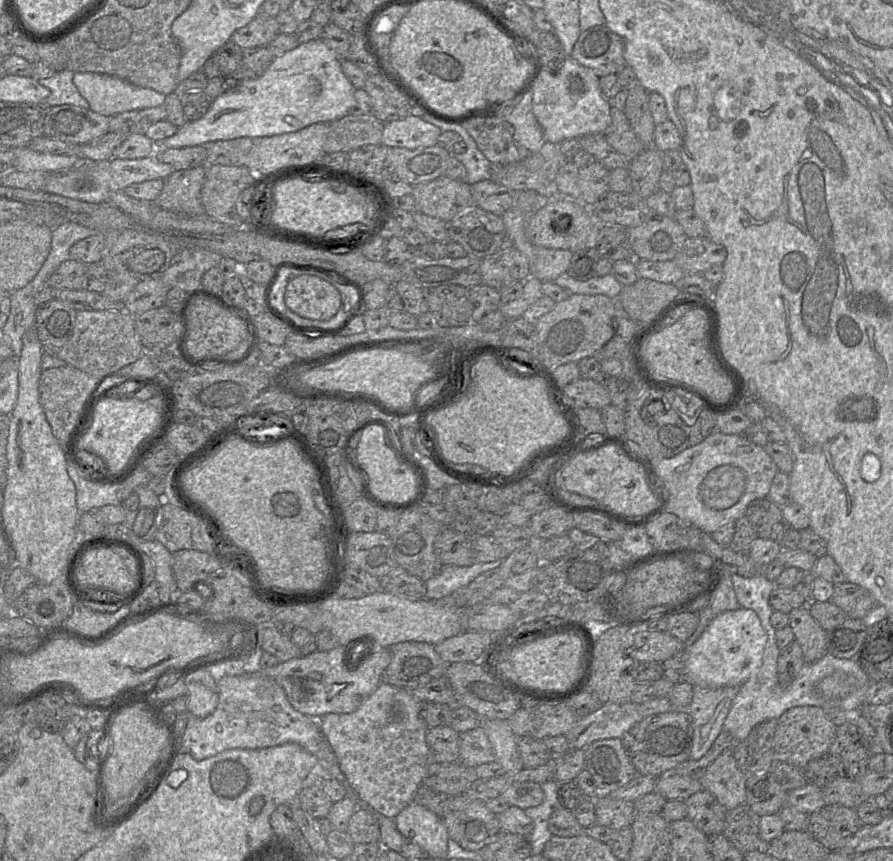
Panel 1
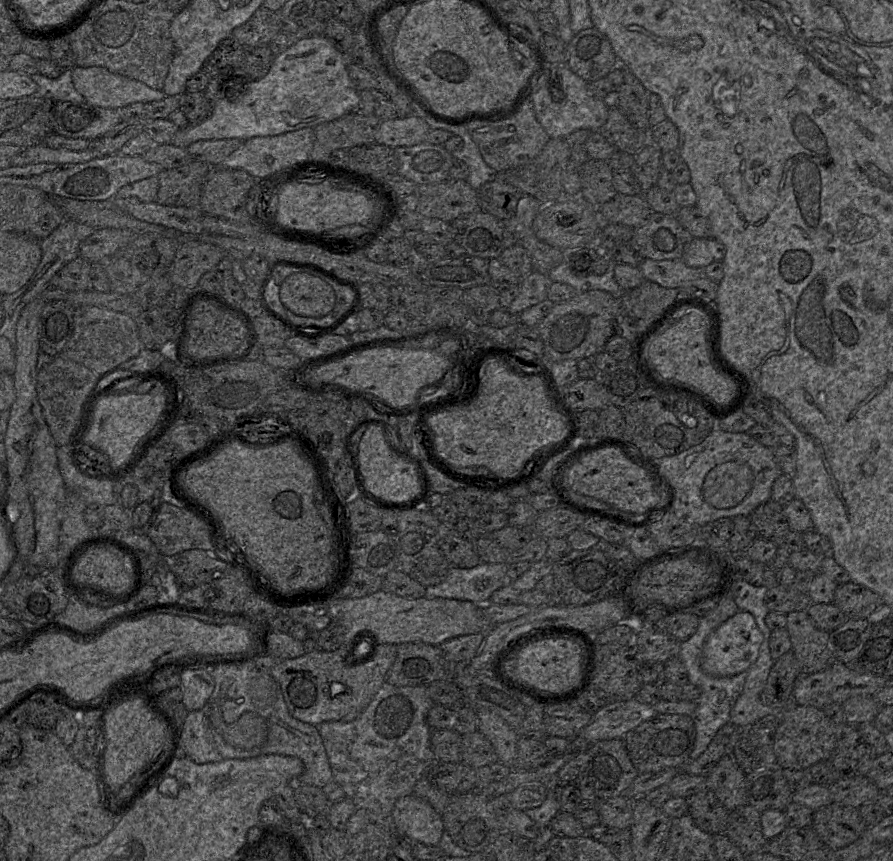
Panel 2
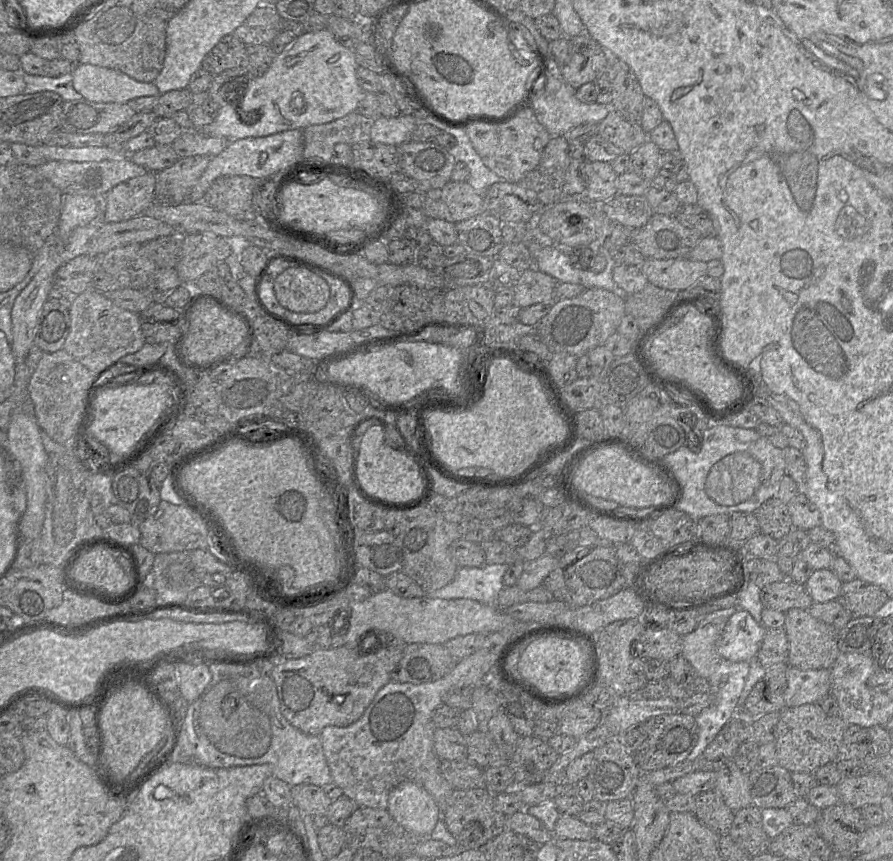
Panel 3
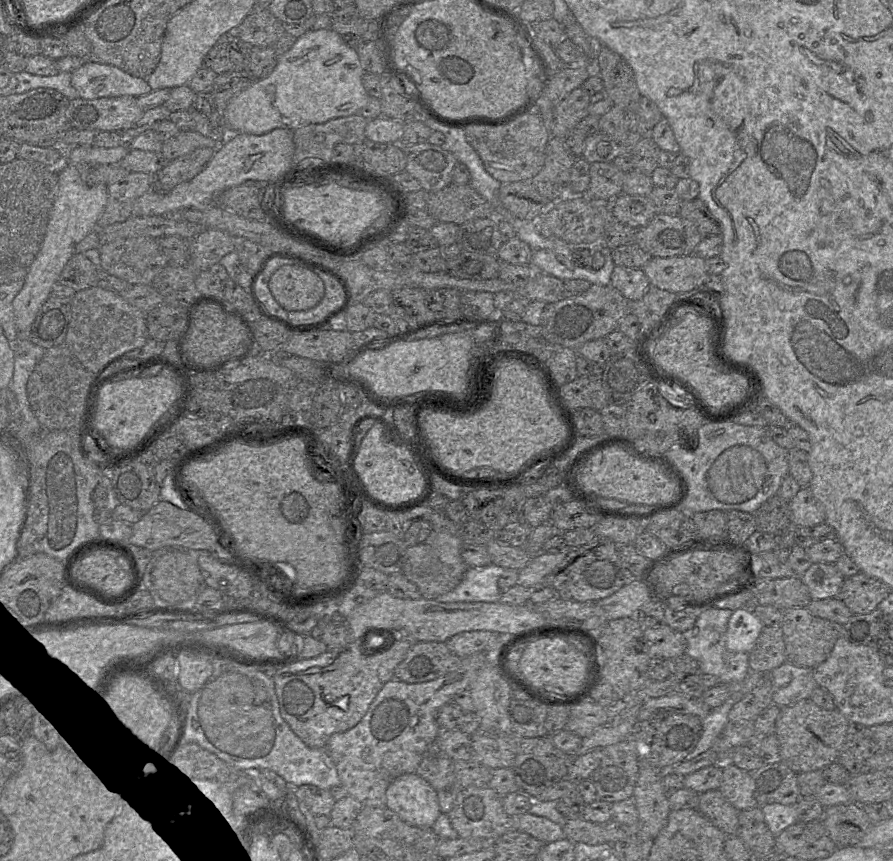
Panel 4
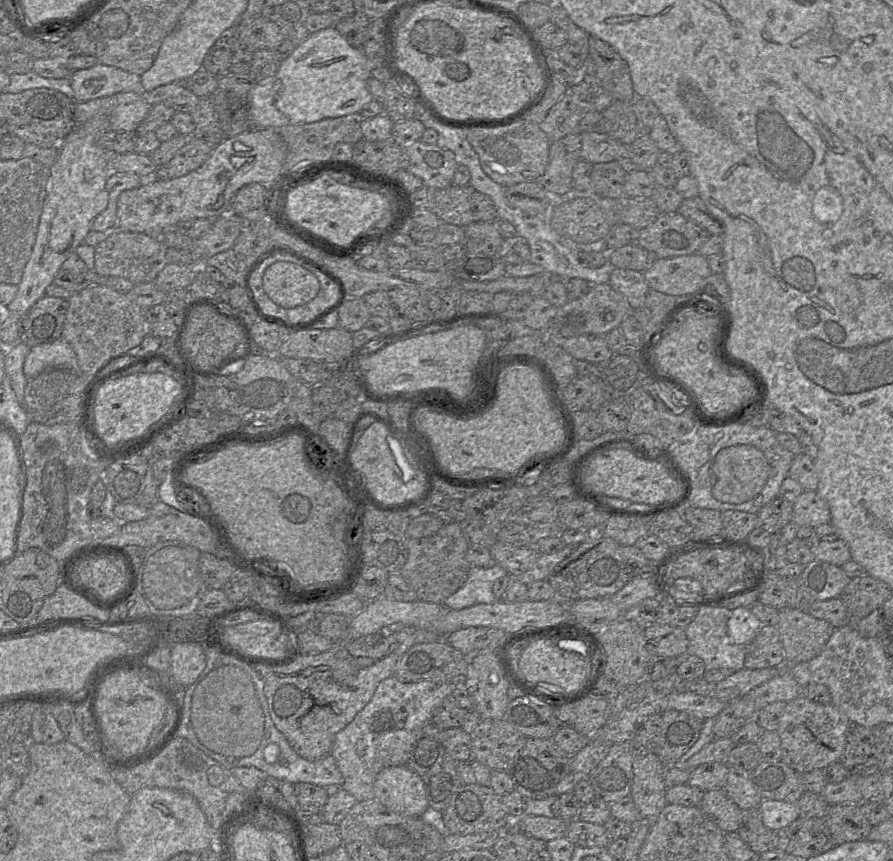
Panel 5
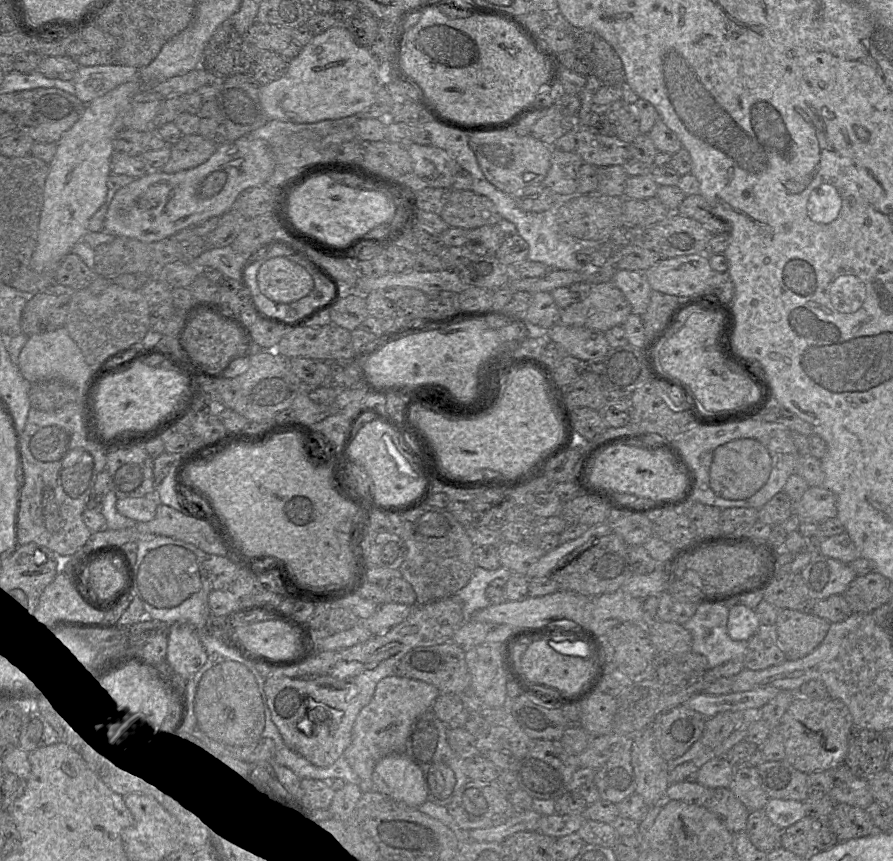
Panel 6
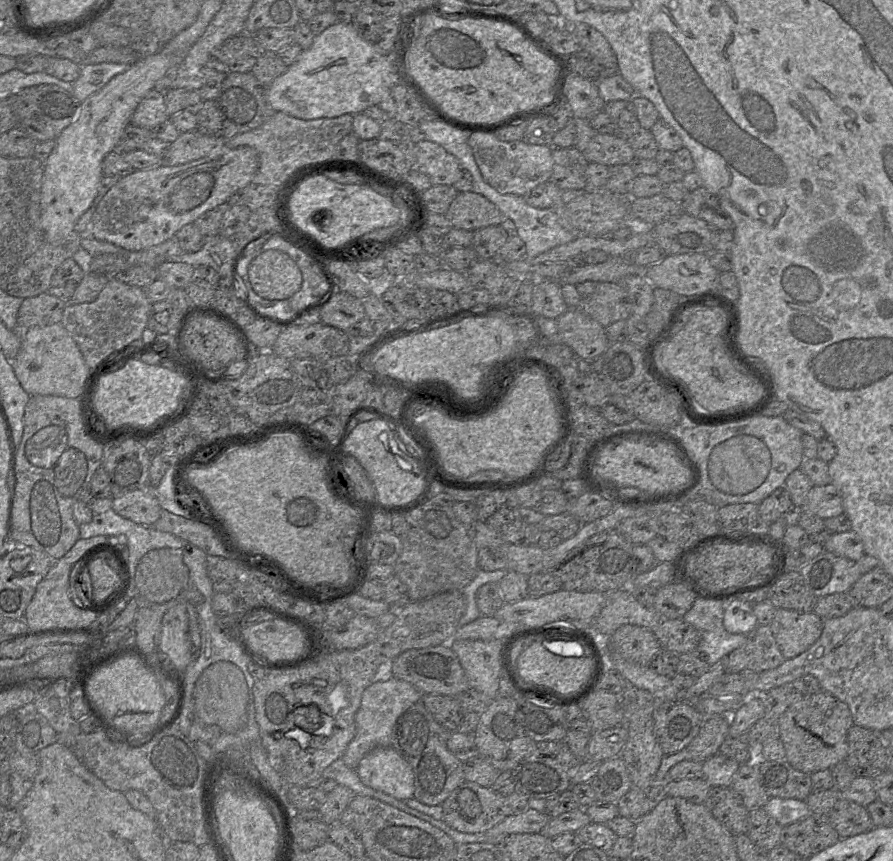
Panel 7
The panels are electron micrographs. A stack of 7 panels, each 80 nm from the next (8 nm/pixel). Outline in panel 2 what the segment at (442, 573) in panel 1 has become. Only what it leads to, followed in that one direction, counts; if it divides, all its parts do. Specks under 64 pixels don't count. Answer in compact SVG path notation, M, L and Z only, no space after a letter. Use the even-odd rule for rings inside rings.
M480 562L473 568L460 568L450 566L445 579L436 584L425 586L425 596L428 599L448 598L456 600L467 600L476 604L486 604L495 591L507 583L507 563Z

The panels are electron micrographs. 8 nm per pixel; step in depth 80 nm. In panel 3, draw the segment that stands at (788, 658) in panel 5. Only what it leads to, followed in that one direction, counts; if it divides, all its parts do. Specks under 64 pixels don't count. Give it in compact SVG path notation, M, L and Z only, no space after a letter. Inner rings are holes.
M792 608L785 612L784 630L788 640L789 666L801 669L830 669L839 655L838 631L835 627L813 617L808 609Z

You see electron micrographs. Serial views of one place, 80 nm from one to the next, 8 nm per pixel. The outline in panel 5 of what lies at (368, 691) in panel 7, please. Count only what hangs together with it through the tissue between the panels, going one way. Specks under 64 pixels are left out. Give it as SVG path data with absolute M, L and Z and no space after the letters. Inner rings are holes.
M393 675L382 680L367 705L334 737L330 754L336 760L344 778L341 788L353 795L357 801L374 799L373 784L378 773L387 767L405 766L407 764L420 731L427 723L432 722L435 708L445 698L452 695L456 686L463 685L430 680L401 682Z

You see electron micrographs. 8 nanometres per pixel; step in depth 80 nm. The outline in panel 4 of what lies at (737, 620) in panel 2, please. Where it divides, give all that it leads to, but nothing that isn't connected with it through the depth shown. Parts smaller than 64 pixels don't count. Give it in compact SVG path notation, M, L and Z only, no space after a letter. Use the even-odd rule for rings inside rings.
M751 608L733 610L726 630L726 646L730 651L749 653L764 625Z

